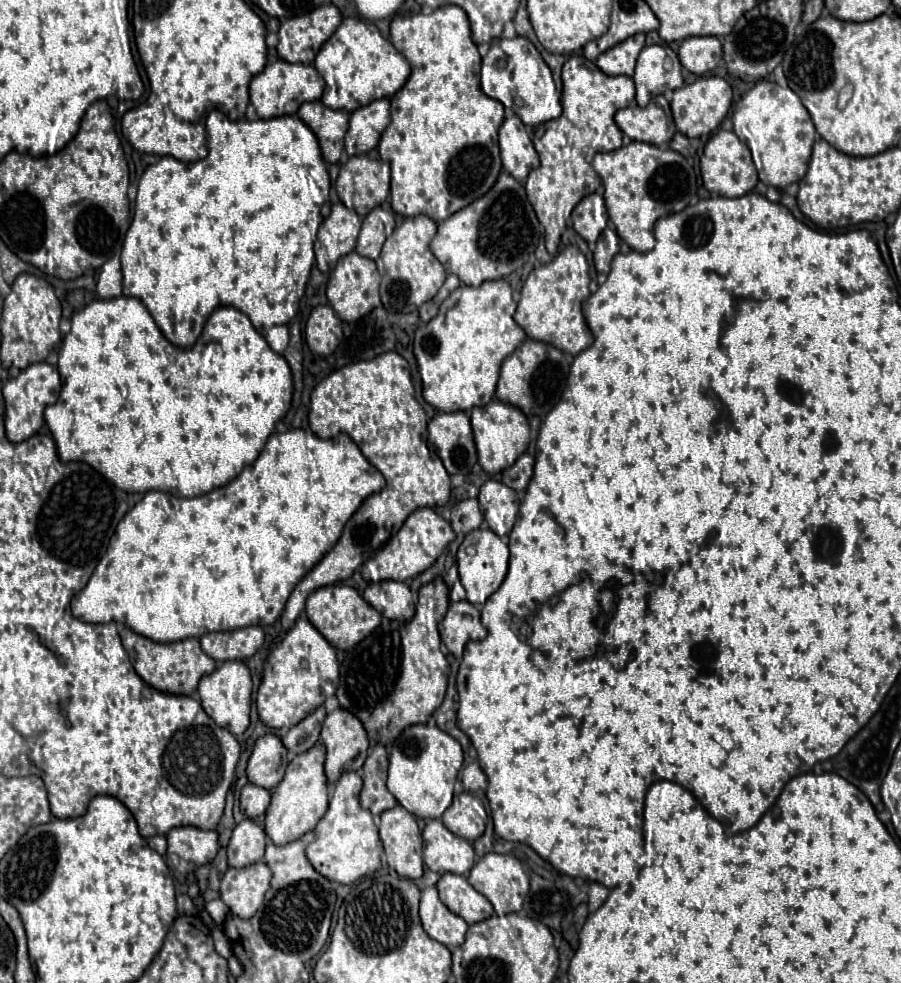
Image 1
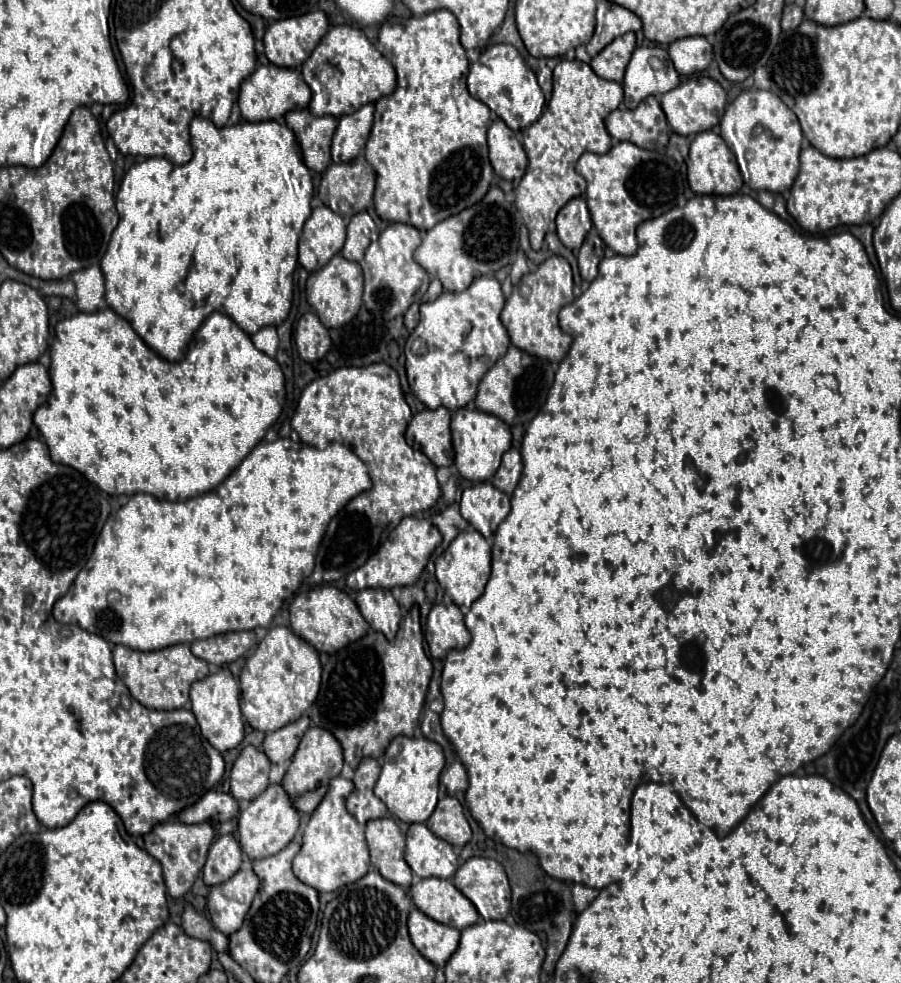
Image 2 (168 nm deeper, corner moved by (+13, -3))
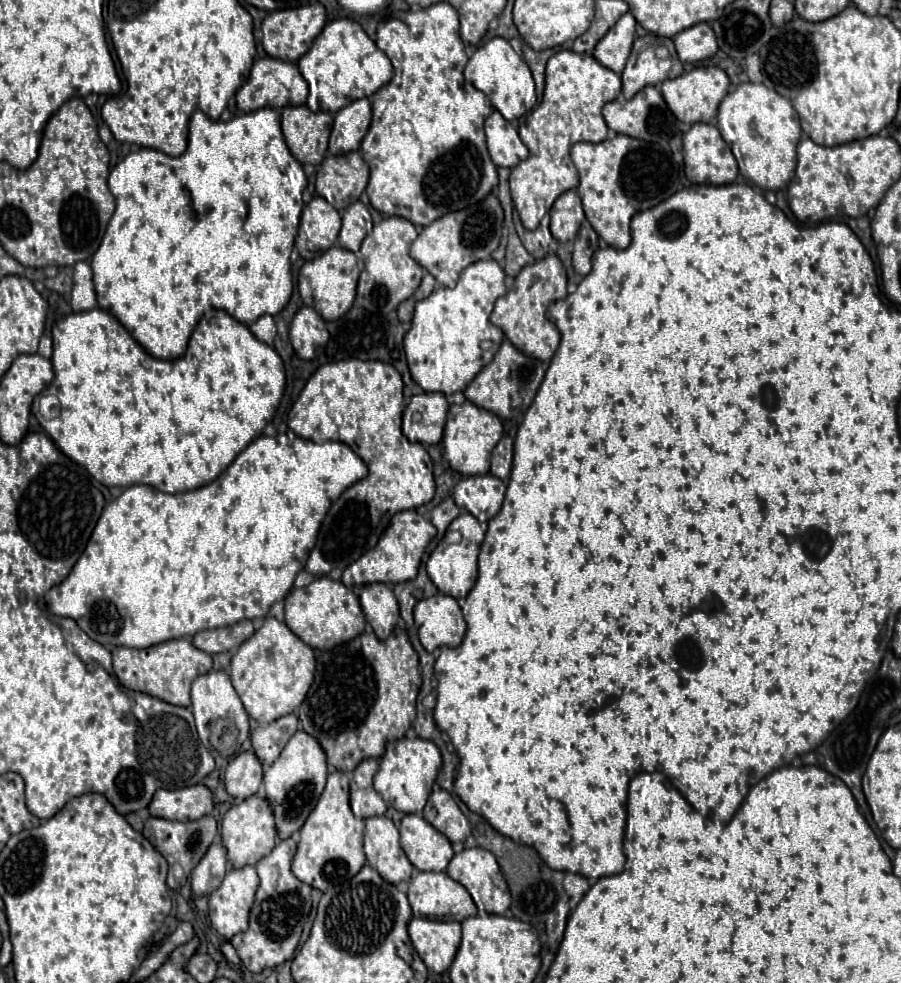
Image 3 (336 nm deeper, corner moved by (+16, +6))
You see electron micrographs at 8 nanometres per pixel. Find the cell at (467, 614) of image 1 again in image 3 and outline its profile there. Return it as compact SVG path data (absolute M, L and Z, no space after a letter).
M436 594L414 606L418 638L428 652L440 646L458 646L466 634L466 622L458 602L452 596Z

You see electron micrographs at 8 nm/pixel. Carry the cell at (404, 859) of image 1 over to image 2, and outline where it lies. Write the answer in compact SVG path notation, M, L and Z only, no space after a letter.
M389 817L367 823L367 845L371 851L371 865L391 883L409 887L413 871L403 859L405 837L397 823Z

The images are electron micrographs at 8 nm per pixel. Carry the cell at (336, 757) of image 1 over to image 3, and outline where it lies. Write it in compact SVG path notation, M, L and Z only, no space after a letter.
M298 730L288 740L282 754L274 760L274 764L264 774L266 798L276 814L276 826L278 826L280 838L288 838L300 830L300 826L304 824L304 818L308 818L308 814L312 812L312 806L316 806L326 786L326 776L328 776L328 762L326 762L324 748L314 736L306 734L304 730Z

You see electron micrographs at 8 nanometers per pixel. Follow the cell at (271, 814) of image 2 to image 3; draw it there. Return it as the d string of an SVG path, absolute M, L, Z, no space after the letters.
M254 794L234 804L222 818L222 842L228 850L228 860L232 862L232 866L246 866L246 864L254 866L260 858L264 858L264 854L272 850L272 846L276 846L276 840L278 840L278 828L274 812L264 796Z

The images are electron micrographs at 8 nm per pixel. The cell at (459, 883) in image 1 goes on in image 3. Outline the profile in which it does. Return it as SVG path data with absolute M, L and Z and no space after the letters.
M418 872L410 880L408 900L414 916L456 922L476 916L476 904L468 890L446 872Z

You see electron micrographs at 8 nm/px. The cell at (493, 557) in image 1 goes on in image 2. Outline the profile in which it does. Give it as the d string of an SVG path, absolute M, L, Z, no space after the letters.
M469 527L469 529L461 531L453 539L453 543L439 555L439 559L435 561L435 577L437 577L439 585L445 589L445 593L453 599L455 605L471 607L471 603L477 597L481 597L481 593L485 589L485 583L491 573L491 563L491 545L483 539L483 535L479 535L479 531Z

